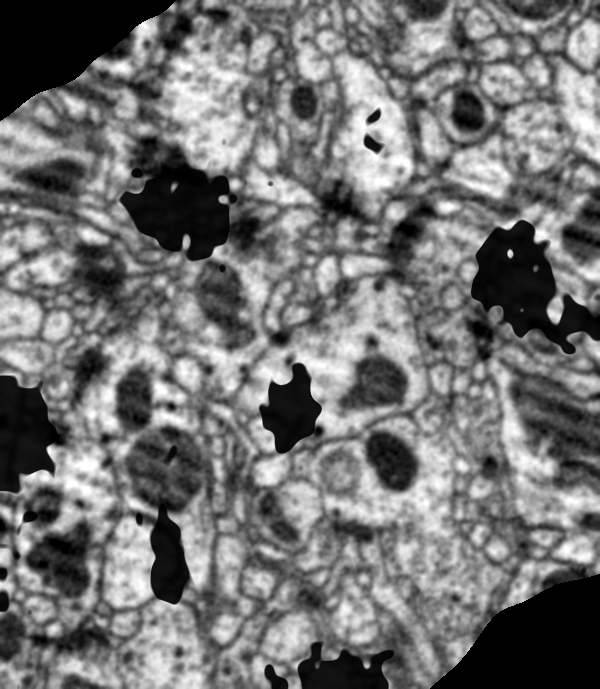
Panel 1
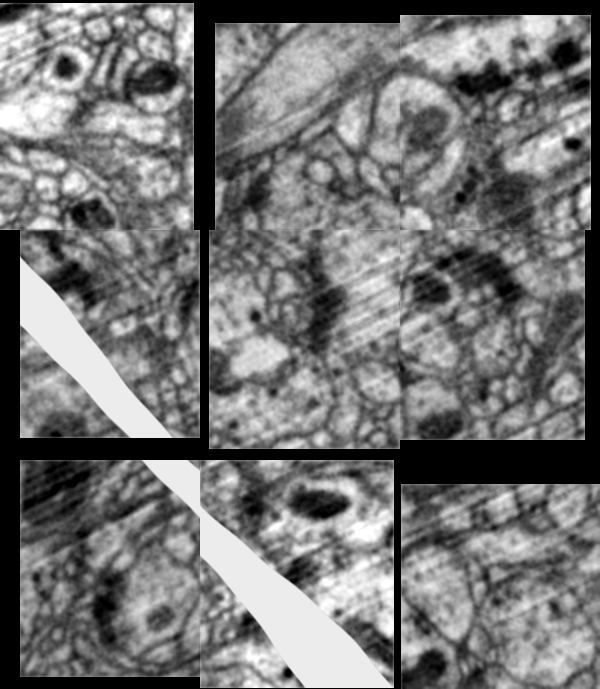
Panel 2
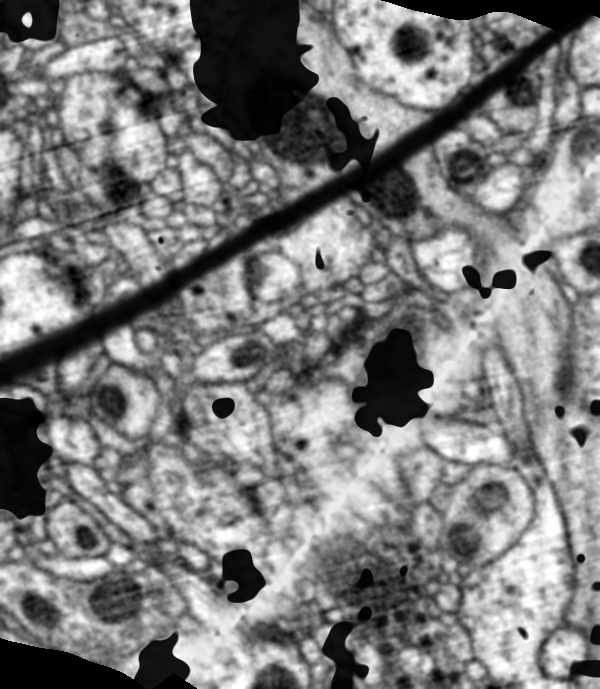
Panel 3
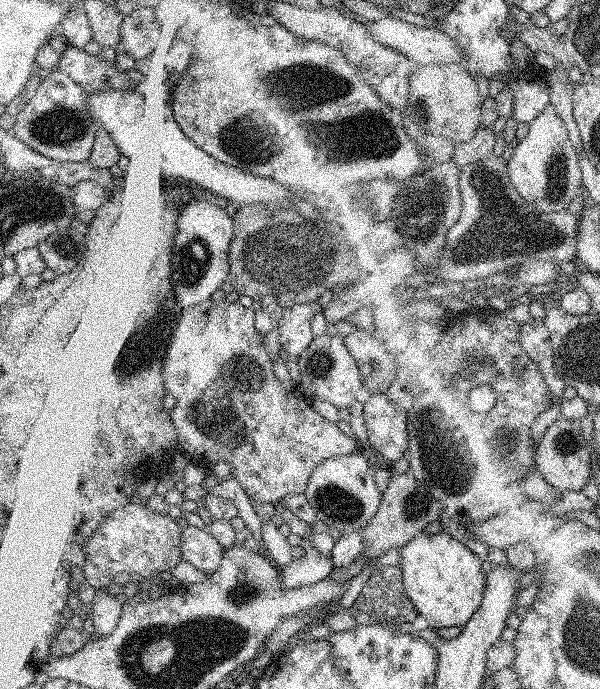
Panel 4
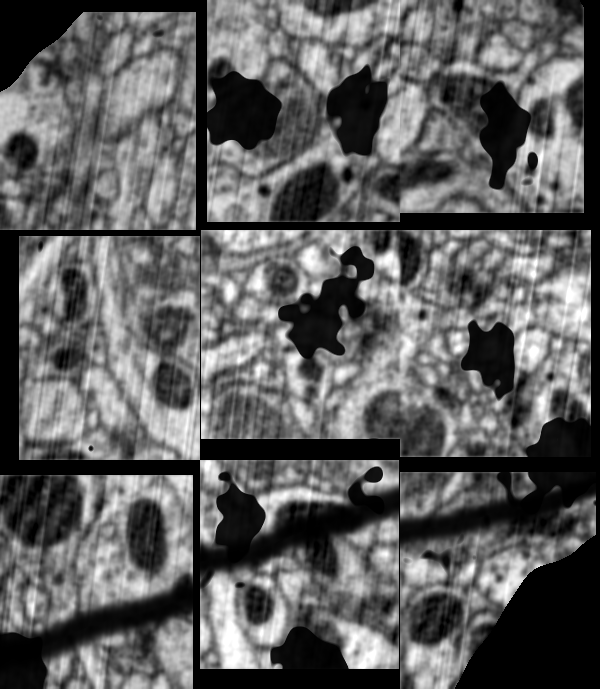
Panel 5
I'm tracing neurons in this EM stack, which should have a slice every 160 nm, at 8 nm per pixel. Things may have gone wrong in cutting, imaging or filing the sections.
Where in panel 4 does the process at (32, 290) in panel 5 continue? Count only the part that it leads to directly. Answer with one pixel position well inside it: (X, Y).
(597, 249)

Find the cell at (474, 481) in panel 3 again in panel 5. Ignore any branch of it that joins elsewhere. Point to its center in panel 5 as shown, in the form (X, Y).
(50, 410)

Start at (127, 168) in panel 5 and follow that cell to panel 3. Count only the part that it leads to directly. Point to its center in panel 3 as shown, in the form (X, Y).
(99, 623)

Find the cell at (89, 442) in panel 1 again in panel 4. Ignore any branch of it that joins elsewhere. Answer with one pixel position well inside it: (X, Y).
(392, 670)

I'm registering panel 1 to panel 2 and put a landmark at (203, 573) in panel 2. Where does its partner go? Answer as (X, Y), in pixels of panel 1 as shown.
(72, 373)

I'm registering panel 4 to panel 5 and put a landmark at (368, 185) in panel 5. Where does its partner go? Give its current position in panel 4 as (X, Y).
(411, 503)

